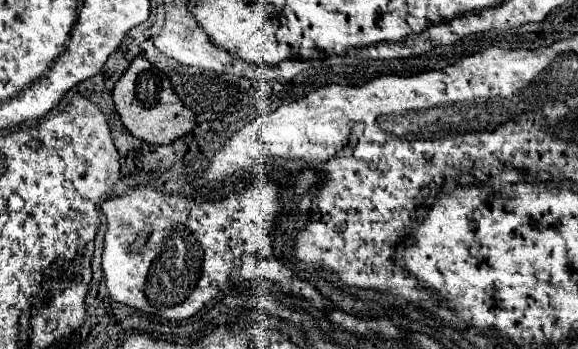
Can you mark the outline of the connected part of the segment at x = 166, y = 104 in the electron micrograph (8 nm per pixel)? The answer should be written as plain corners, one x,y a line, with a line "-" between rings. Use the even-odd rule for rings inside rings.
143,55
135,57
123,77
117,81
113,89
113,103
127,131
133,137
153,145
173,143
195,127
195,113
177,99
169,85
169,79
159,69
155,69

